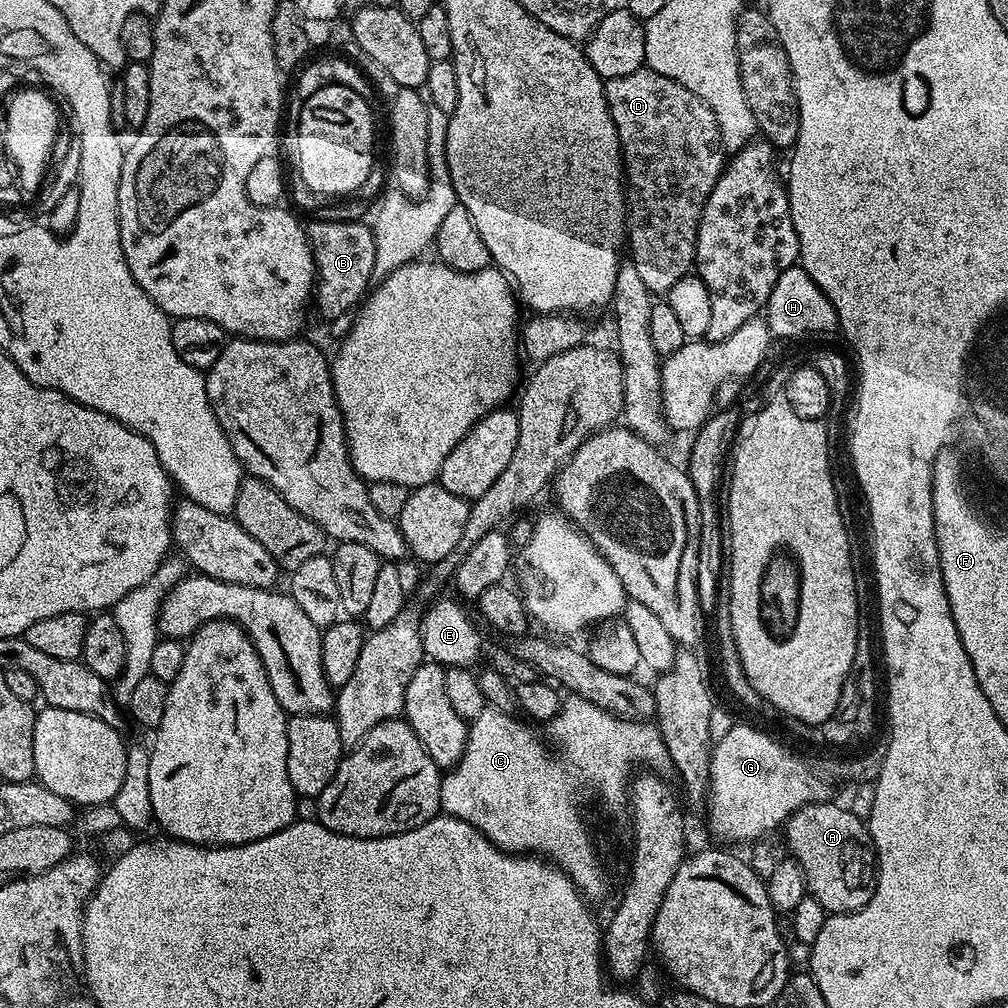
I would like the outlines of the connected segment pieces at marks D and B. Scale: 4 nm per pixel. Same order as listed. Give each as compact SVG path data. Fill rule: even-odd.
M647 66L634 70L634 74L626 74L626 78L604 81L604 93L610 118L614 118L620 139L620 155L624 157L628 201L626 248L634 266L638 266L638 275L646 290L653 294L667 294L674 282L693 271L702 210L710 198L710 190L714 190L726 167L718 122L714 118L714 110L710 110L698 94L690 94L686 86Z
M316 220L307 225L306 231L316 263L314 308L316 304L322 319L336 320L348 311L351 313L365 299L373 283L375 234L367 223L359 224L356 220Z

